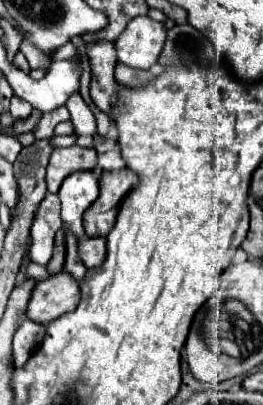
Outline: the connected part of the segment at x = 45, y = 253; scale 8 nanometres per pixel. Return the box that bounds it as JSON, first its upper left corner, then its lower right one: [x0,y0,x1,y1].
[29,194,61,266]

